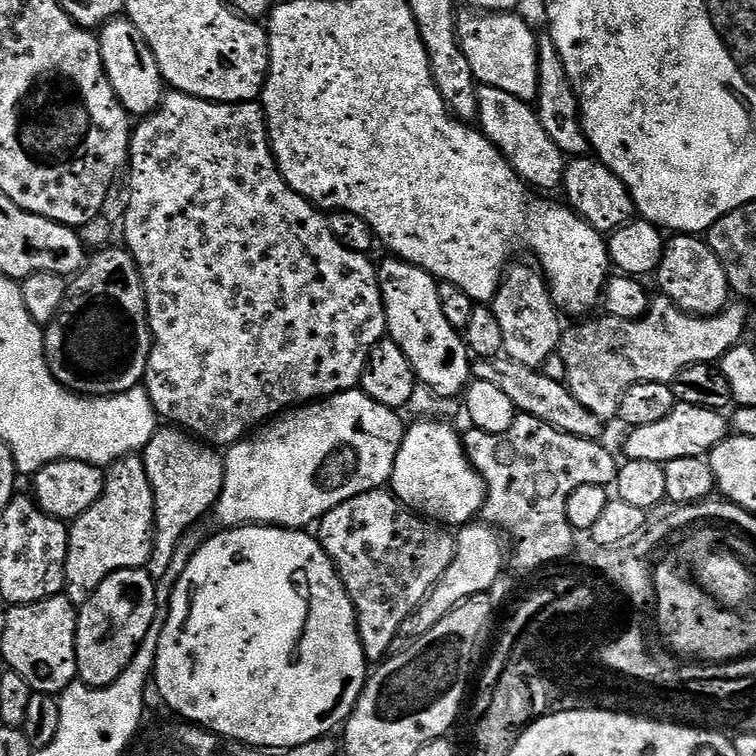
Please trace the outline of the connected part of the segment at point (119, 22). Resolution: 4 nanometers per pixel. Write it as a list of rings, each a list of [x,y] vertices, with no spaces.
[[[127,18],[110,20],[99,29],[98,39],[102,66],[110,78],[110,86],[114,86],[118,102],[128,111],[129,117],[143,118],[153,115],[164,100],[166,85],[158,70],[158,62],[150,46],[146,46],[146,38],[142,38],[138,26],[134,26],[134,22]]]

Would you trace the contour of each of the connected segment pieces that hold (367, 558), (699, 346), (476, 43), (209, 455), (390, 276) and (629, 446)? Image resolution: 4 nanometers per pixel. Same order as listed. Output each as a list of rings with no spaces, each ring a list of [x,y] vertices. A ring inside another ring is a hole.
[[[388,490],[363,492],[342,502],[319,520],[319,528],[319,542],[332,559],[332,565],[336,567],[356,611],[356,629],[364,659],[369,662],[383,661],[392,652],[392,644],[400,635],[402,622],[406,622],[412,611],[432,593],[442,574],[450,570],[450,562],[454,562],[458,547],[457,537],[453,533],[451,536],[447,527],[425,520],[411,508],[405,508]]]
[[[660,294],[657,295],[657,300],[655,297],[649,303],[647,314],[640,320],[623,320],[604,314],[601,315],[601,320],[588,318],[583,322],[573,323],[576,325],[561,335],[558,349],[562,362],[566,362],[568,389],[574,394],[574,398],[578,398],[578,402],[582,402],[582,406],[586,406],[586,410],[590,410],[590,414],[605,422],[615,421],[620,415],[622,394],[626,394],[630,386],[642,382],[671,384],[672,379],[691,364],[719,362],[730,349],[745,339],[744,331],[748,328],[747,310],[749,311],[743,303],[732,302],[715,316],[695,316],[684,312],[674,301]]]
[[[461,11],[456,22],[456,37],[462,54],[470,61],[470,70],[474,70],[477,85],[506,90],[506,94],[514,94],[514,98],[532,102],[540,93],[538,36],[522,17],[516,15],[520,14],[515,11],[487,14]]]
[[[159,427],[142,450],[147,478],[155,500],[155,538],[151,558],[144,569],[153,580],[162,578],[170,566],[177,544],[208,510],[219,503],[224,491],[224,459],[183,429]]]
[[[387,259],[378,264],[387,335],[398,342],[402,354],[410,358],[419,383],[447,400],[459,397],[473,379],[474,360],[463,335],[446,319],[438,298],[440,284],[435,276],[410,262]]]
[[[677,403],[674,410],[662,422],[654,422],[654,426],[642,426],[633,428],[627,434],[628,441],[624,444],[624,456],[630,460],[641,460],[642,462],[658,462],[666,465],[674,458],[701,458],[707,457],[712,449],[717,448],[729,435],[730,424],[721,413],[714,410],[706,410],[702,406],[690,406],[689,404]]]

